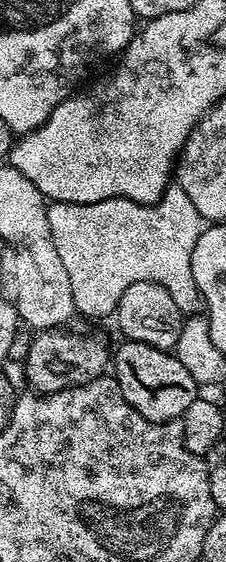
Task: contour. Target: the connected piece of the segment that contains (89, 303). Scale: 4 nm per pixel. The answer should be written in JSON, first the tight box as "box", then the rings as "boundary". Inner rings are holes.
{"box":[47,186,206,317],"boundary":[[[169,186],[162,194],[162,198],[157,204],[139,204],[133,200],[103,200],[102,202],[94,202],[93,204],[58,204],[55,202],[47,205],[50,234],[53,235],[54,250],[58,250],[58,258],[62,258],[62,266],[66,266],[66,274],[70,274],[70,290],[74,294],[74,302],[76,303],[77,313],[84,316],[108,316],[111,317],[115,313],[118,302],[122,298],[122,294],[126,294],[126,289],[134,286],[134,282],[154,282],[158,286],[162,286],[174,298],[174,302],[178,302],[178,310],[185,314],[201,311],[202,297],[196,289],[194,282],[194,270],[192,269],[192,255],[194,254],[194,246],[198,242],[198,238],[206,227],[206,221],[202,218],[202,214],[198,214],[198,210],[194,210],[194,202],[190,202],[190,198],[186,198],[186,190],[182,190],[178,186]]]}

